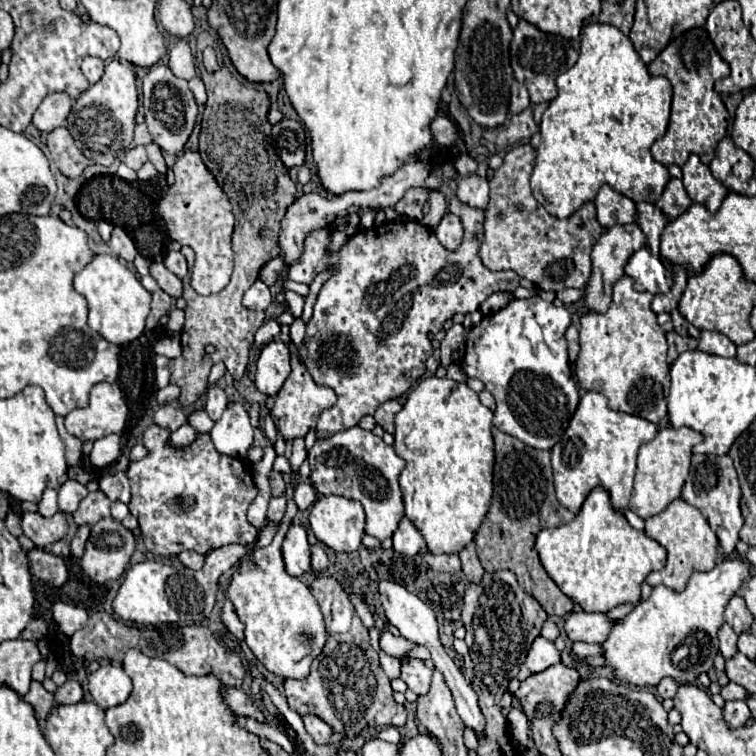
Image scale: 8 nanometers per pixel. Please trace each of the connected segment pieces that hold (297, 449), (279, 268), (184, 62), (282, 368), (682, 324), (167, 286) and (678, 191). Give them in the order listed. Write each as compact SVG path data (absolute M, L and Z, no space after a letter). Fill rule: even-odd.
M295 439L293 441L293 455L291 455L291 473L297 475L299 471L299 465L305 461L307 457L307 451L305 451L305 445L303 445L303 439Z
M278 255L264 265L260 272L259 278L268 287L271 287L277 282L280 274L285 270L285 268L283 257Z
M177 41L175 47L169 53L169 69L173 71L173 75L183 77L183 79L193 79L195 77L195 63L193 63L193 55L191 49L185 41Z
M269 341L267 345L263 345L259 359L257 359L257 371L255 371L257 389L273 397L283 387L289 373L291 373L291 365L289 365L287 343Z
M675 309L675 311L671 311L671 317L673 317L675 331L677 331L681 337L695 337L695 339L699 339L701 331L699 331L699 329L695 329L691 323L687 323L687 321L679 315L679 311L677 311L677 309Z
M153 261L151 267L149 267L149 271L151 271L151 277L157 281L157 285L159 285L165 293L169 293L173 299L181 297L181 291L183 291L181 281L179 281L161 261Z
M671 179L661 195L661 199L657 201L657 207L663 211L663 215L667 219L677 219L681 213L685 213L689 209L693 201L689 199L681 179Z

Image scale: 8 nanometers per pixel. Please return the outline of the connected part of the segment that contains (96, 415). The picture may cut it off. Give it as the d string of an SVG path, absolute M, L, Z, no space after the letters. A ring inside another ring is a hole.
M97 383L91 387L87 407L65 415L65 429L81 441L95 441L109 433L121 433L127 413L129 409L119 385Z

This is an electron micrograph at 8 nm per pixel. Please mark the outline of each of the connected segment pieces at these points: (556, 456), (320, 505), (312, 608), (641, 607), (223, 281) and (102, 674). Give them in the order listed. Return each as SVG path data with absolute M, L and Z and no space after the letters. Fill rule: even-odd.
M585 391L563 439L551 449L551 467L559 503L569 511L579 513L591 489L603 487L611 497L613 509L625 511L633 491L637 451L641 443L649 443L655 435L657 425L651 421L637 415L611 411L605 395L597 391Z
M339 495L319 497L309 513L315 537L335 551L357 551L365 529L365 511L359 501Z
M289 483L285 489L287 511L273 543L269 547L255 549L251 555L245 555L241 559L227 595L233 601L239 619L243 619L245 623L245 643L253 651L255 659L261 661L267 671L279 677L305 679L305 675L309 675L311 661L323 651L327 629L319 603L311 595L309 587L285 571L285 563L281 557L283 537L291 525L291 519L299 511L293 501L293 491L295 485Z
M731 557L731 559L723 559L721 563L717 563L711 571L705 573L693 573L687 589L683 593L675 593L669 591L667 587L659 585L653 587L653 593L647 601L641 601L637 607L633 607L621 621L617 621L607 637L605 643L601 643L603 649L603 657L605 663L613 669L615 677L631 683L635 687L655 687L659 685L659 681L663 677L671 677L677 683L691 683L695 681L701 673L707 673L713 667L713 659L719 653L719 639L717 639L717 631L723 627L723 611L725 605L729 603L729 599L739 591L741 583L749 579L749 563L739 559L739 557ZM687 639L687 657L685 663L687 667L675 667L671 661L671 653L675 651L675 647L679 647L683 641Z
M185 149L177 155L173 165L175 181L167 187L163 197L157 201L155 209L159 217L165 221L167 235L181 245L189 245L195 251L195 265L191 271L191 285L199 295L211 295L221 291L231 278L233 271L233 251L231 251L231 235L233 235L233 211L231 203L217 183L215 175L205 167L199 151Z
M105 661L89 675L89 693L101 709L109 709L127 701L131 695L131 679L121 665Z

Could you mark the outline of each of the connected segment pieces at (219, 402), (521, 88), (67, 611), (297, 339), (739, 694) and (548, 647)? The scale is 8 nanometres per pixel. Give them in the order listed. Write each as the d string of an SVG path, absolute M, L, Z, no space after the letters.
M209 387L209 391L207 391L207 401L205 401L205 411L207 411L207 415L213 419L213 421L217 421L217 419L221 419L221 415L223 415L223 411L227 409L227 395L225 395L225 391L221 389L221 387Z
M513 81L513 85L511 85L511 105L509 105L509 111L515 115L515 113L523 111L529 105L531 105L531 101L529 101L527 87L521 81Z
M59 601L53 605L53 619L59 625L59 629L71 637L75 631L85 627L89 617L83 607L75 607L75 605L67 605Z
M299 317L299 319L295 319L293 325L291 325L291 341L297 345L297 349L301 347L303 337L305 337L305 321Z
M729 683L727 687L723 687L723 689L721 689L721 695L723 695L723 699L725 699L725 701L733 701L733 699L747 699L747 691L745 691L741 685L737 685L737 683Z
M537 637L527 653L525 665L531 673L541 673L559 661L561 661L561 657L559 657L557 647L551 641L547 641L545 637Z

